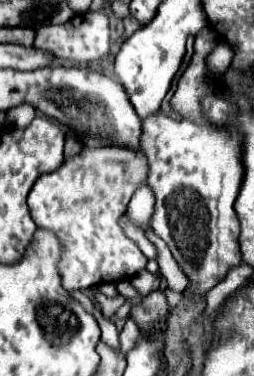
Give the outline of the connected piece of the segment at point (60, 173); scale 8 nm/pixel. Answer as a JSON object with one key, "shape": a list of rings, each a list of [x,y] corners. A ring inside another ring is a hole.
{"shape":[[[83,148],[81,154],[65,160],[55,172],[37,178],[27,196],[27,206],[37,228],[53,232],[63,244],[63,258],[57,268],[65,290],[87,290],[95,284],[119,282],[145,268],[145,254],[117,224],[145,172],[147,158],[127,148]]]}

